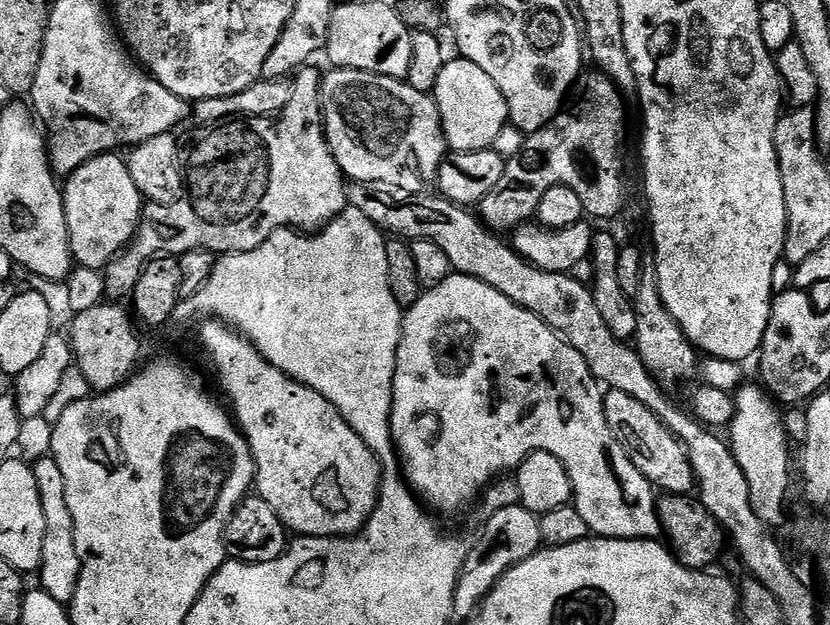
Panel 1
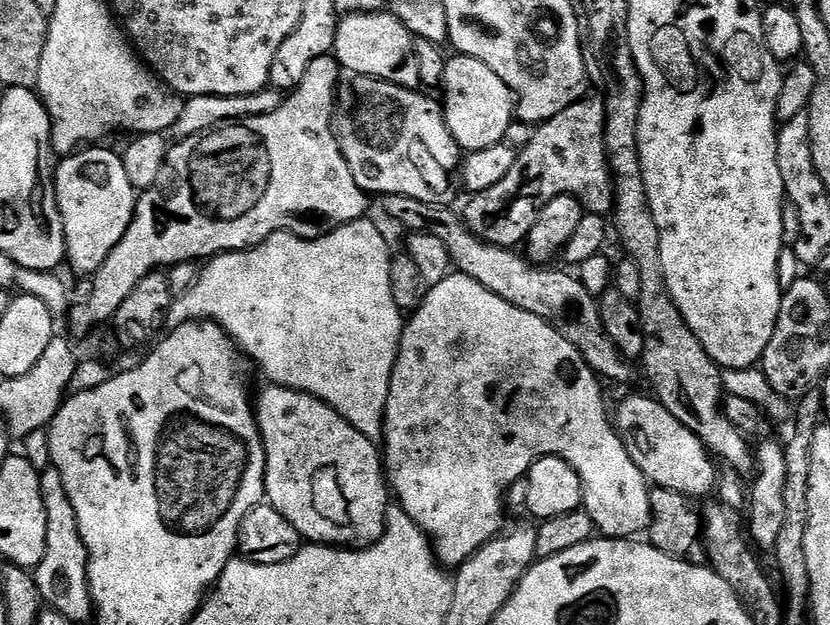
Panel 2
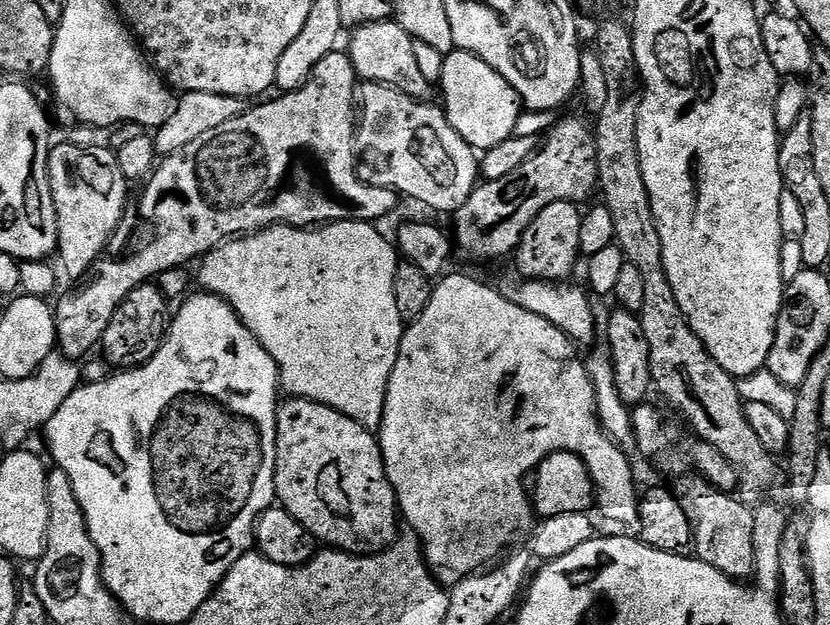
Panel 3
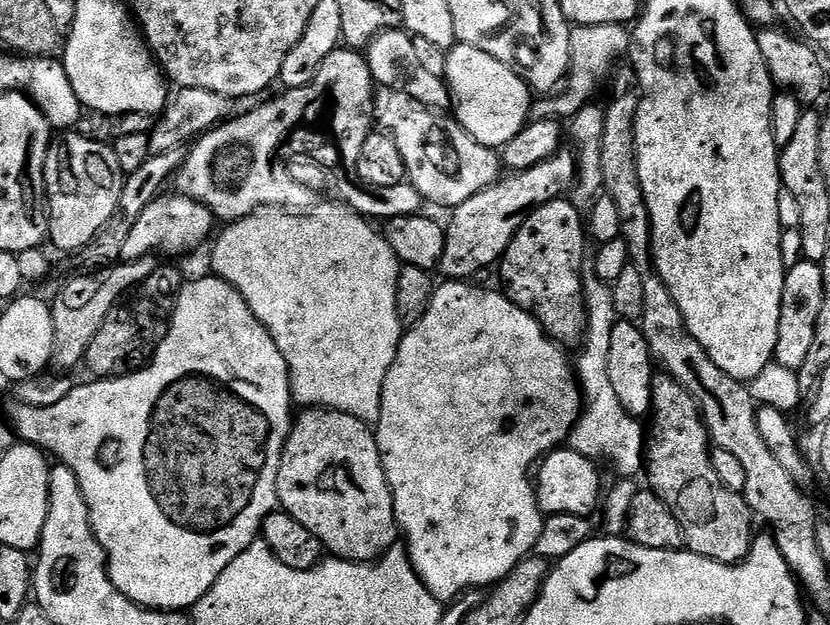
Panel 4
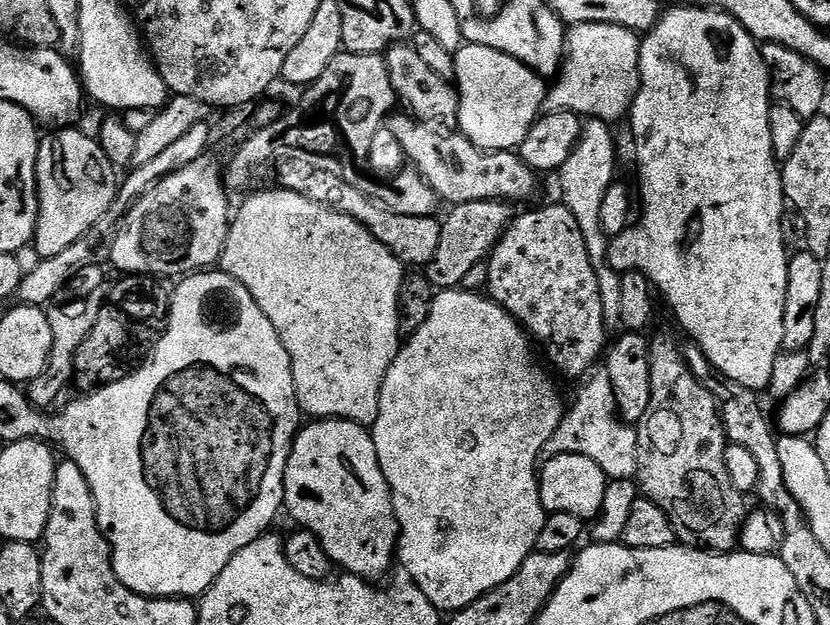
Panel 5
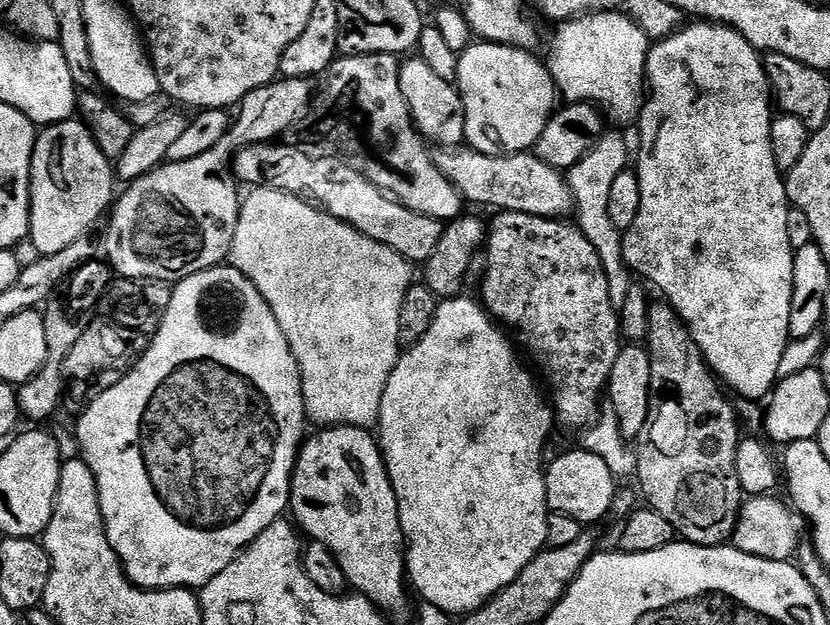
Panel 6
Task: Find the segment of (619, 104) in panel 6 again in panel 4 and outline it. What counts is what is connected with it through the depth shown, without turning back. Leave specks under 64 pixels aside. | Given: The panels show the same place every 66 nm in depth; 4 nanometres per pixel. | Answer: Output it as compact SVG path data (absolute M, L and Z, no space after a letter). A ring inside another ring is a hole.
M612 25L610 27L579 27L573 37L572 65L566 77L560 93L547 97L544 102L535 101L532 105L529 119L536 123L538 121L565 121L571 120L580 110L589 105L597 88L598 82L604 79L613 68L616 60L632 46L631 33L623 25Z

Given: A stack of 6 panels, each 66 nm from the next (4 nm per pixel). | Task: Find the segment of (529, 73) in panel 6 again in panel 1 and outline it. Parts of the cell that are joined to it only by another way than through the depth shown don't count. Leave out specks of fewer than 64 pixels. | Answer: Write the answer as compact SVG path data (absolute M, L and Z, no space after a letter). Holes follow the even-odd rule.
M463 58L449 59L444 65L442 74L438 74L434 99L440 112L440 126L444 130L447 147L453 153L477 152L495 145L499 132L509 123L508 103L494 86L494 78L474 66L474 62Z

